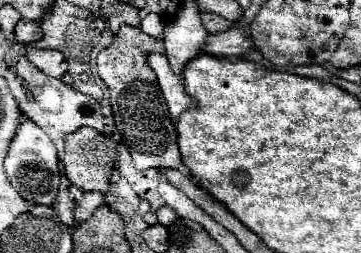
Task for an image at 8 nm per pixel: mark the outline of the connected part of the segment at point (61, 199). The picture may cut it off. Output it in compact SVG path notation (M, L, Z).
M61 174L61 188L59 188L59 196L57 196L57 202L53 204L55 212L59 214L59 220L67 226L75 224L75 216L73 216L73 208L75 208L75 200L71 198L69 194L69 186L71 182L67 180L65 174Z

